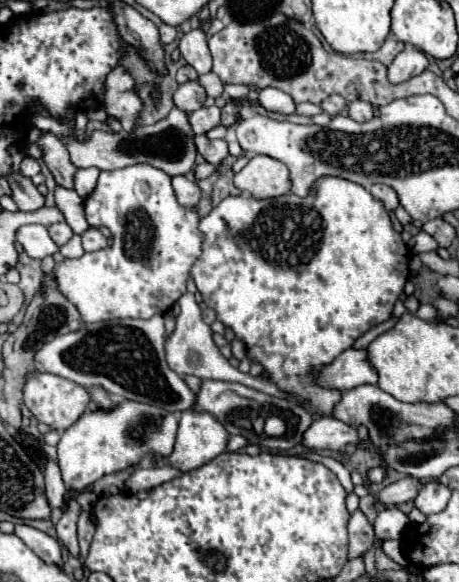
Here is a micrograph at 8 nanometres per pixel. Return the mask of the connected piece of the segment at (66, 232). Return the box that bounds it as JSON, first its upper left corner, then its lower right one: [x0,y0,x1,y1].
[49,221,73,247]

